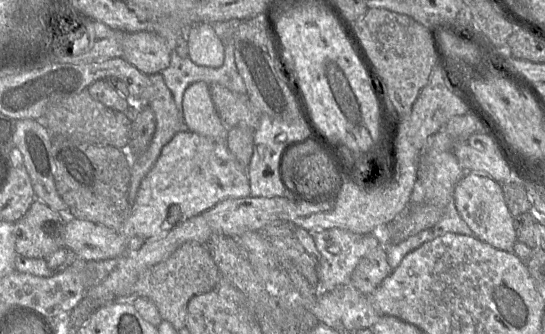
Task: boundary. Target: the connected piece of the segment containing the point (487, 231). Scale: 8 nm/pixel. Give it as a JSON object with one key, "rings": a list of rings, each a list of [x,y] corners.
{"rings":[[[466,171],[454,189],[453,200],[458,213],[476,238],[498,250],[513,252],[517,241],[514,217],[505,203],[501,183],[484,172]]]}

